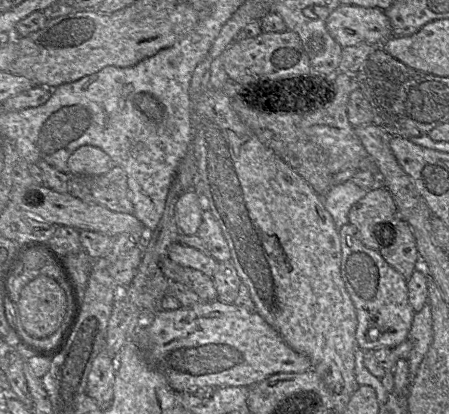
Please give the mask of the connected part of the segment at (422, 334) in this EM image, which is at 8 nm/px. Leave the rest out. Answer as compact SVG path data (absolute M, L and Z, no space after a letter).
M429 304L415 313L408 339L412 342L412 350L407 359L411 384L433 341L433 321Z

